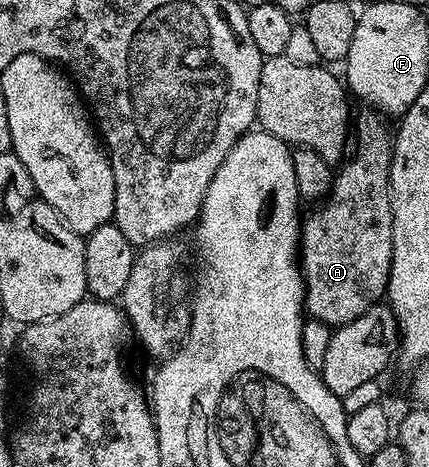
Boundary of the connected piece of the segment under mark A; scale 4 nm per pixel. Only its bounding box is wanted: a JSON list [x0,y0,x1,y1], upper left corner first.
[300,109,392,329]

